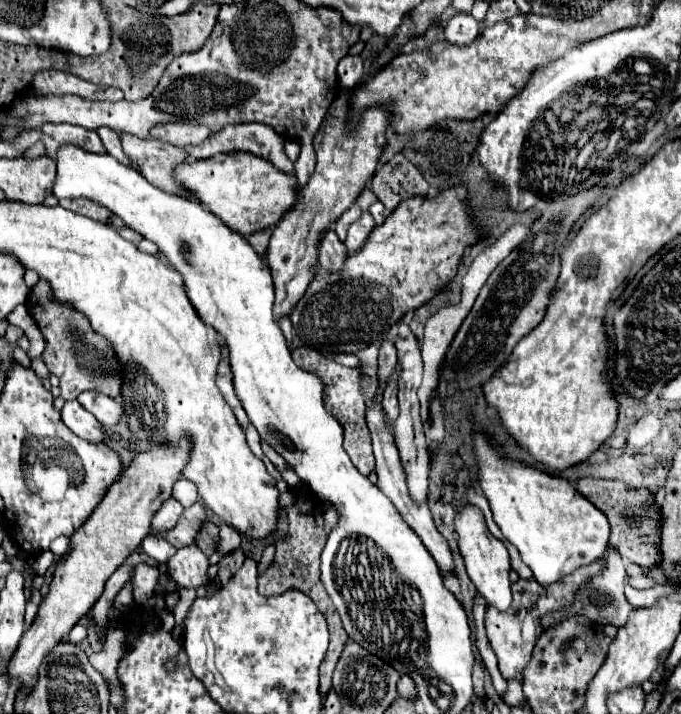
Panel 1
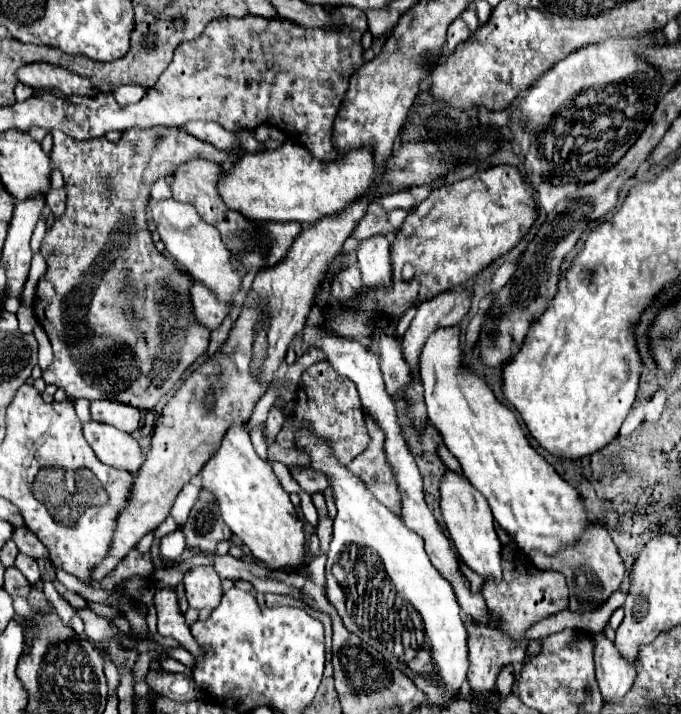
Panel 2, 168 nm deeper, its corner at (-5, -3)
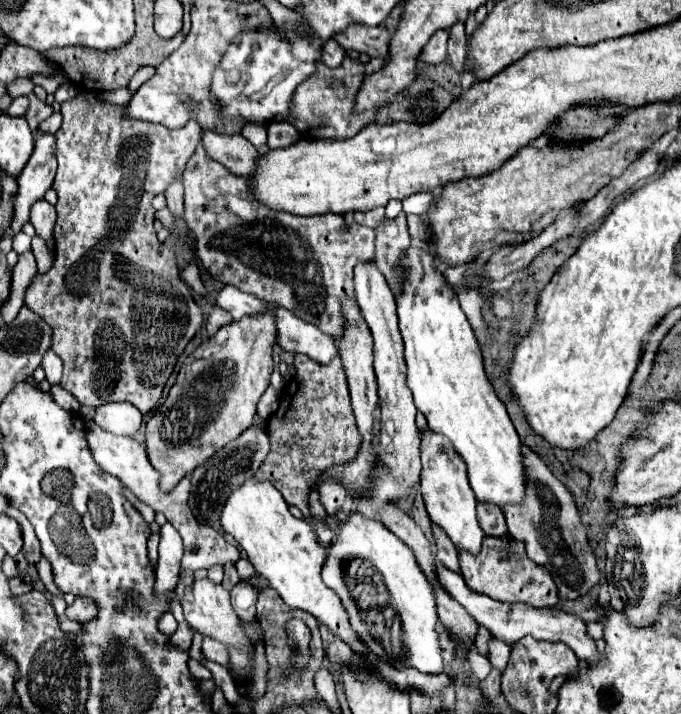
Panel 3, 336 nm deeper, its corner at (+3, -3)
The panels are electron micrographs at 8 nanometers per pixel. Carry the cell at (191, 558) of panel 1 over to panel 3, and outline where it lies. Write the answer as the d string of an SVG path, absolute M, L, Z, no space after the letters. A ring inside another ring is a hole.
M208 578L204 580L196 580L192 586L192 594L194 594L194 602L182 602L184 608L184 616L188 620L188 624L198 630L202 636L208 636L216 642L222 642L224 646L232 646L236 650L244 650L248 652L248 656L252 656L250 648L252 644L248 644L248 636L244 632L244 626L240 624L240 618L236 616L232 604L230 604L230 592L224 590L222 586L210 582Z

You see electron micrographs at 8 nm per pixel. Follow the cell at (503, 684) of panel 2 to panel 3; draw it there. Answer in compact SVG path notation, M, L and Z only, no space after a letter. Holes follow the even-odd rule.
M478 626L478 632L476 632L476 646L480 650L480 654L488 656L488 640L490 640L490 632L486 632L484 626Z

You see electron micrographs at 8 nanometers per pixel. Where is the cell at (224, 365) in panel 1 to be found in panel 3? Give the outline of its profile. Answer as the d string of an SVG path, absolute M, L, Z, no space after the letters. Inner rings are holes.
M214 308L214 310L210 312L208 322L206 322L208 336L214 336L216 330L220 330L222 326L226 326L226 324L230 324L230 322L232 322L232 316L230 316L226 310L222 310L222 308Z

